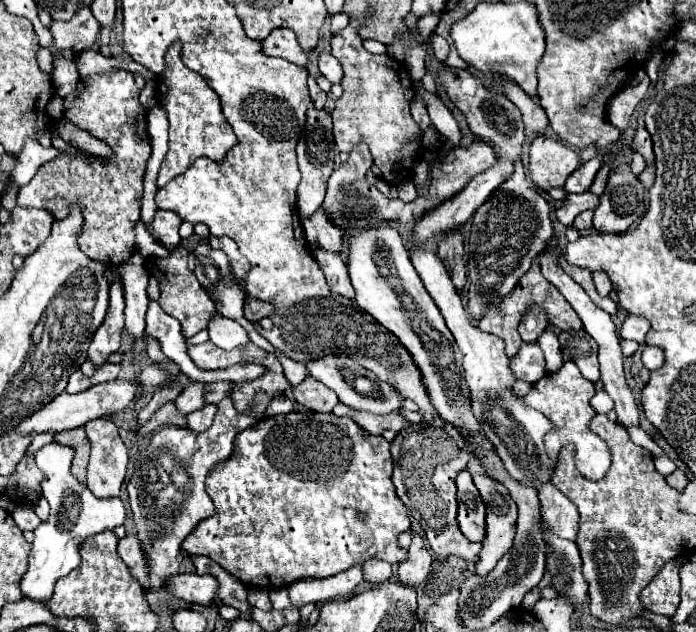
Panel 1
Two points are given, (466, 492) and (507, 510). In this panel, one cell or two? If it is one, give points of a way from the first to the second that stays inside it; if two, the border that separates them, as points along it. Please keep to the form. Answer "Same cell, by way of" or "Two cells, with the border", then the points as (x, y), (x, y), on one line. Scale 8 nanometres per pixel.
Two cells, with the border (467, 468), (486, 506), (486, 534), (481, 543)

